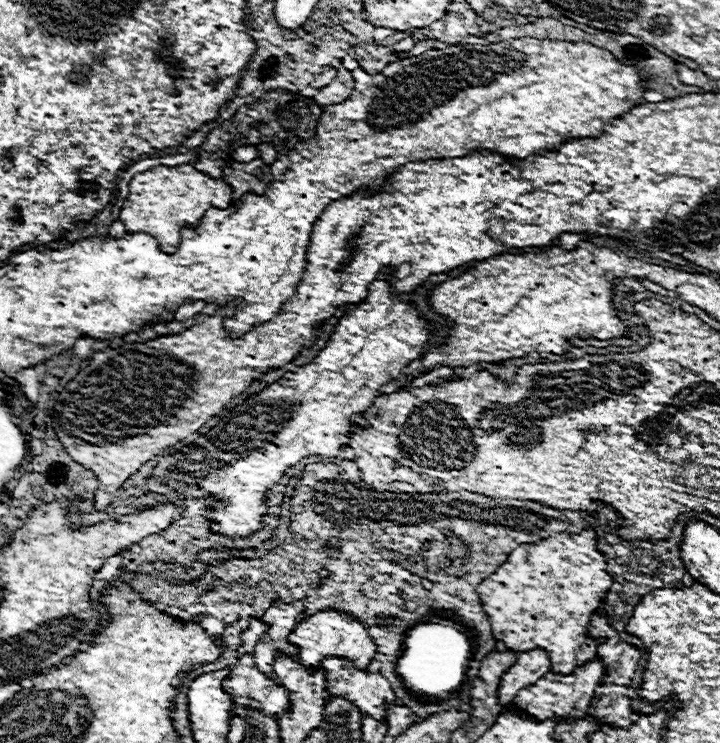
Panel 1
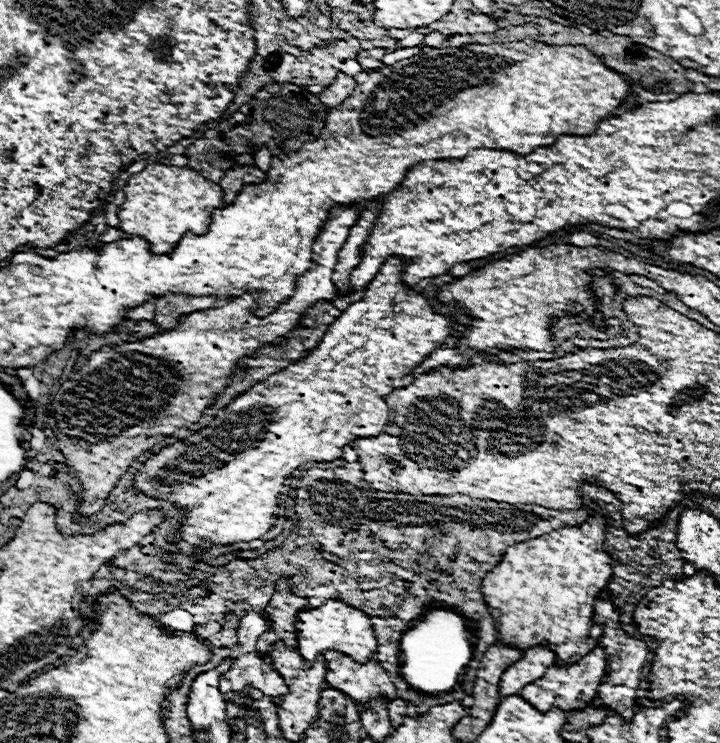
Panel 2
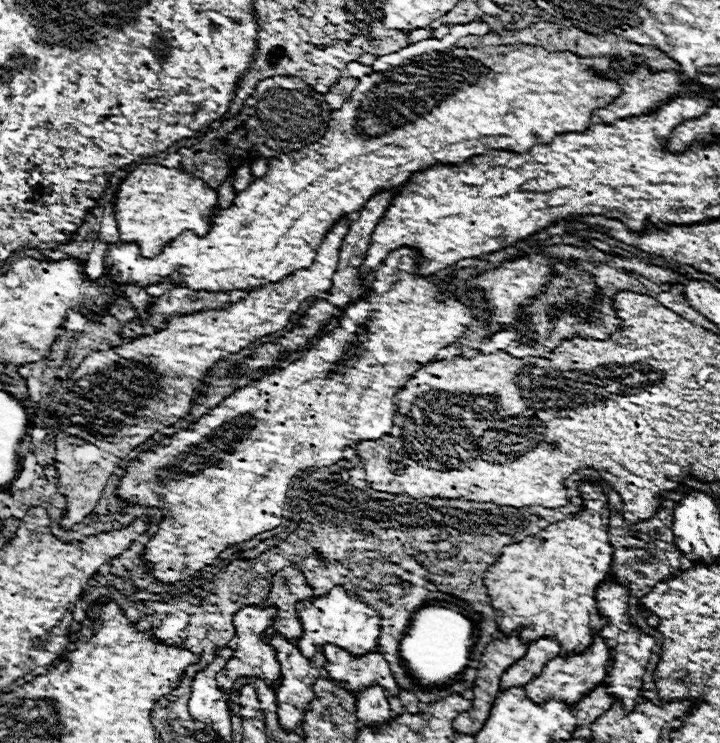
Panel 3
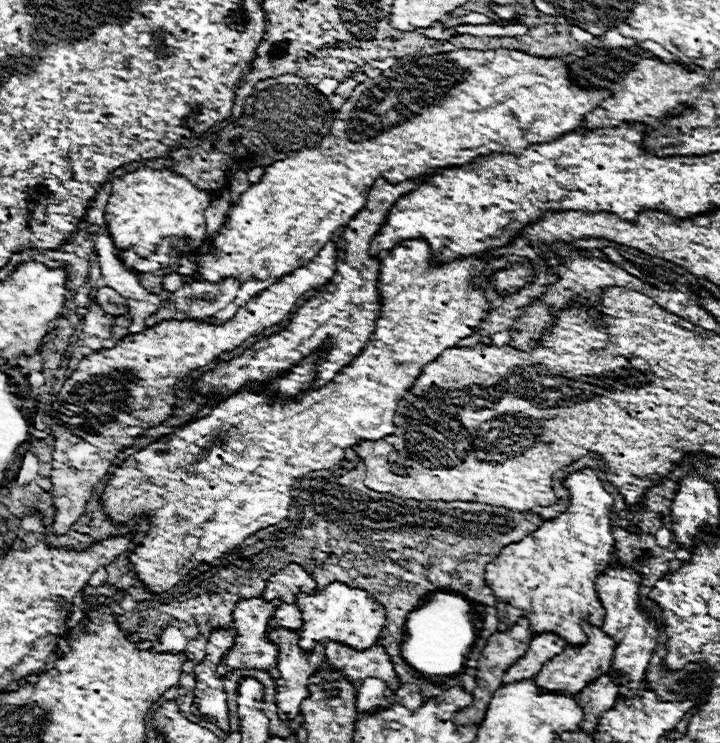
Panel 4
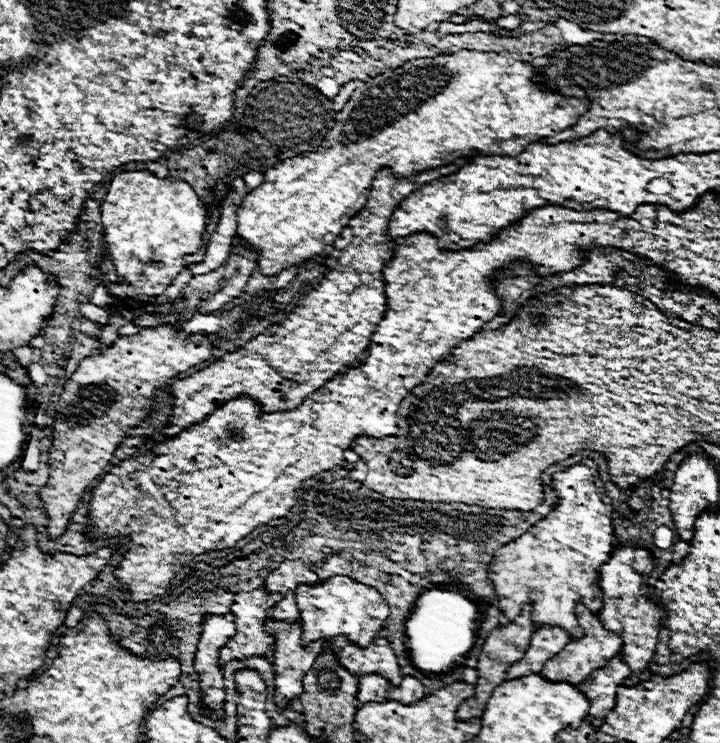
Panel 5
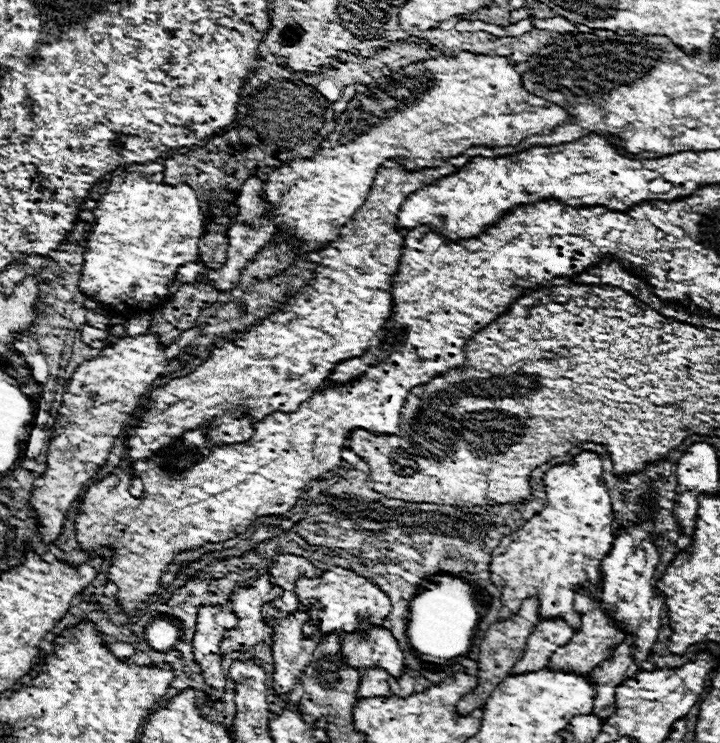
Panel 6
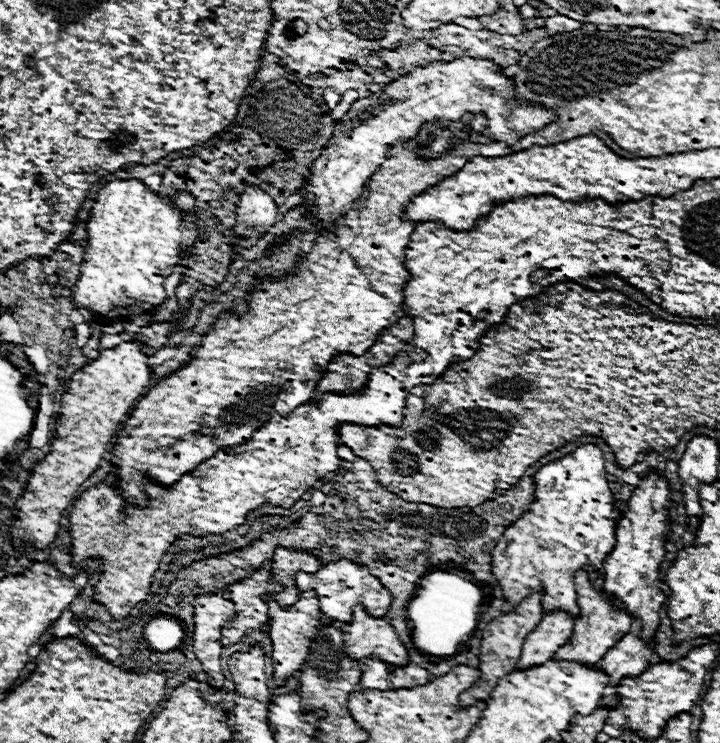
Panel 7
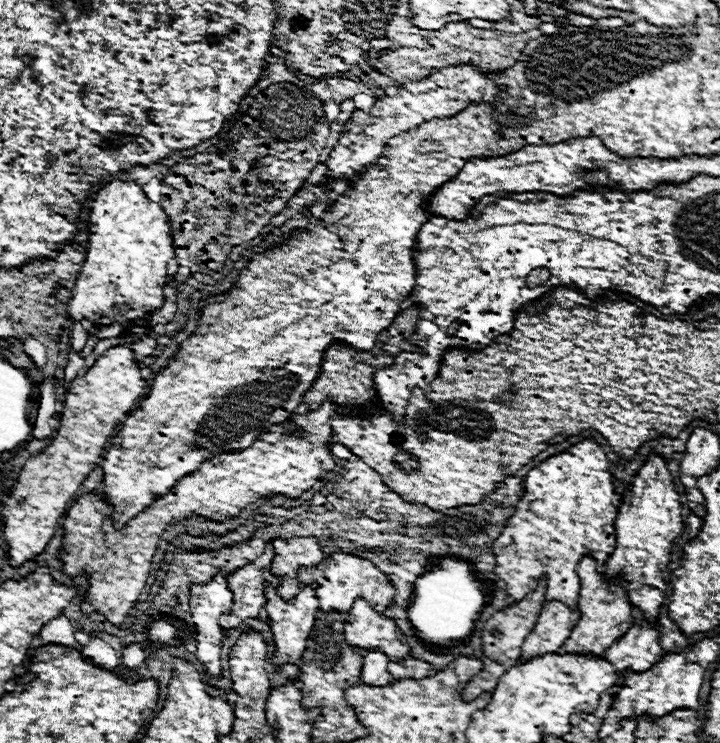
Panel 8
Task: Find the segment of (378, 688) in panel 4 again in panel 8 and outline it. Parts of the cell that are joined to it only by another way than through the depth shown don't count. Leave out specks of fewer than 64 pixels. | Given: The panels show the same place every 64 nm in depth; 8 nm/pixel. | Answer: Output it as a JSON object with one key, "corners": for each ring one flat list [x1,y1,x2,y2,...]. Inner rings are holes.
{"corners":[[378,648,368,650,364,654,364,664,362,664,362,682,374,684,374,686,384,686,388,682,392,682,392,674,388,672,388,656,384,652,380,652]]}

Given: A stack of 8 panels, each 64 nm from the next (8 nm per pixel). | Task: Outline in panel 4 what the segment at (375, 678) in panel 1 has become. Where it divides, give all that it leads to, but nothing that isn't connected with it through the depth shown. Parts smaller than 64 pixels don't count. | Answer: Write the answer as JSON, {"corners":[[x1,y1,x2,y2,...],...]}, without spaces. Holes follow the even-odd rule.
{"corners":[[328,642,326,660,332,668,346,672,352,682,362,682,366,676,378,676,380,680,386,680,390,690,398,690,398,686,402,684,386,648,380,642,364,652,340,642]]}

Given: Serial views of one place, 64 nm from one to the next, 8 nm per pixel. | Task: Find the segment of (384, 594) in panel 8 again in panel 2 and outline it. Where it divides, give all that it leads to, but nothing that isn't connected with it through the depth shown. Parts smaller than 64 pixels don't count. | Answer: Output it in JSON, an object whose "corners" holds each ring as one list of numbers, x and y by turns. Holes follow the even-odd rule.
{"corners":[[328,600,318,608,304,608,298,612,298,652,306,660,306,666,312,666,314,658,318,654,324,654,324,650,336,650,342,652,358,662,366,662,376,652,376,636,374,628,370,624,370,616,364,614,358,608,348,606,342,600]]}

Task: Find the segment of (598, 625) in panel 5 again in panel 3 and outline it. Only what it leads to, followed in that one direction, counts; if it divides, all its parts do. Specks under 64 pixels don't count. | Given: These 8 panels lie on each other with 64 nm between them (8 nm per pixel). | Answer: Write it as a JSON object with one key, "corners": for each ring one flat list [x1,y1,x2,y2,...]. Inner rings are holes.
{"corners":[[592,634,592,638,594,638,594,642,582,654,556,656,554,660,550,660,550,664,546,664,542,674,538,678,530,680,530,684,526,684,528,696,534,702,542,702,546,698,554,698,554,700,558,698,566,704,574,704,586,692,590,692,590,688,596,688,602,682,602,678,606,676,606,668,608,668,608,662,610,662,610,646,606,644,606,640,600,634]]}

